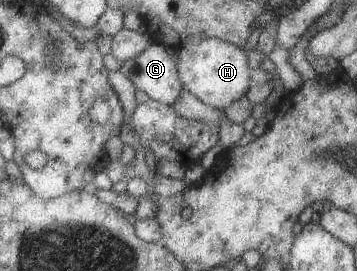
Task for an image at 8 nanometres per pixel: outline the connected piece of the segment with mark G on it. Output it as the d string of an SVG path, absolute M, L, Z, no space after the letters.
M153 42L140 55L122 63L119 71L128 77L136 89L145 91L150 100L158 100L172 106L180 97L182 83L178 77L178 66L175 56L171 55L169 47Z

